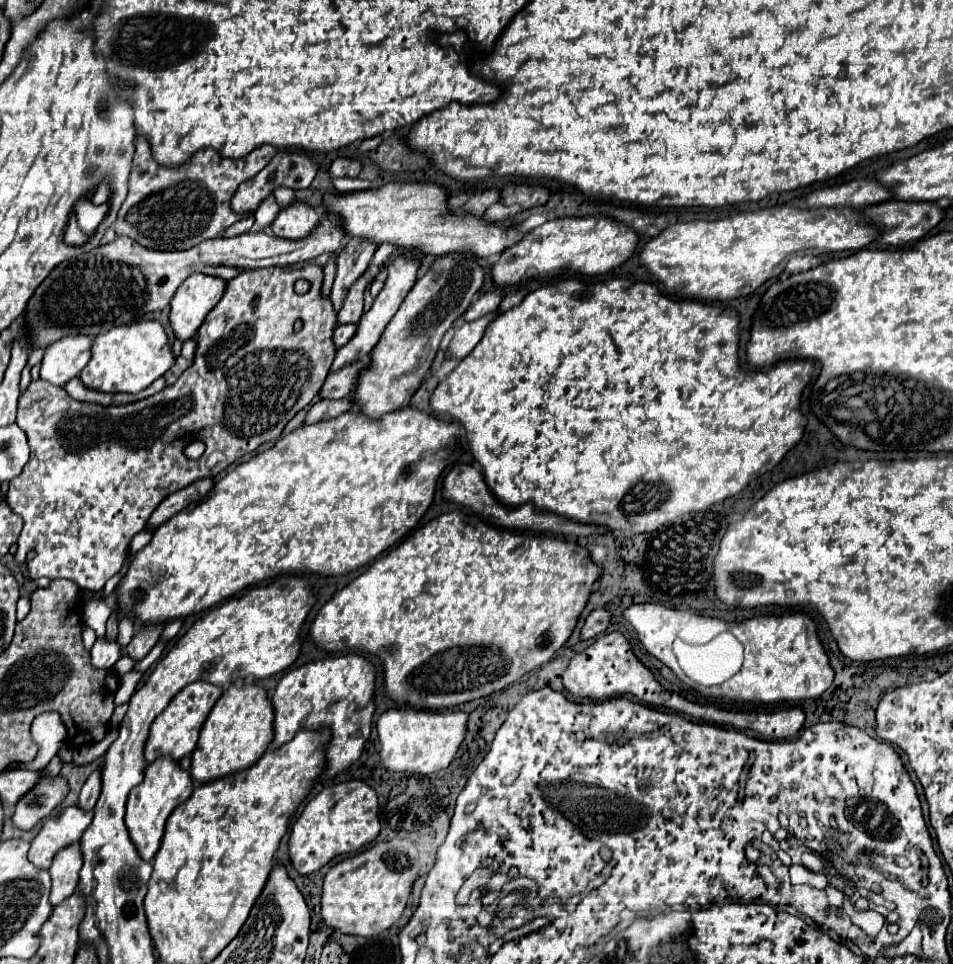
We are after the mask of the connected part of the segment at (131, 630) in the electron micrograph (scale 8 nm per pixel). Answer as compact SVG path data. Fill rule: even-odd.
M125 616L125 620L119 620L119 638L117 638L117 642L119 642L123 648L129 644L129 640L133 638L133 634L135 634L135 624L133 624L133 620L129 620L129 616Z

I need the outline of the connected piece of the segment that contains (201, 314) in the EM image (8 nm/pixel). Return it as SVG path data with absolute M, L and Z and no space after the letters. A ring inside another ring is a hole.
M191 274L171 300L171 326L175 336L185 342L193 338L209 310L221 300L227 280L219 276Z

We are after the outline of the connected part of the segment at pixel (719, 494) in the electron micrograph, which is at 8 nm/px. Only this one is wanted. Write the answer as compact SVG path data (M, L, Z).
M569 278L569 280L561 280L553 286L543 286L543 288L537 288L535 292L527 294L525 300L521 302L521 306L515 306L507 312L503 312L497 320L493 320L487 330L485 330L485 336L481 338L481 342L473 348L473 352L469 356L465 356L459 366L449 374L447 380L443 380L437 390L433 392L433 398L431 398L431 406L433 406L433 412L435 414L447 414L451 418L455 418L467 432L469 436L469 444L471 444L471 452L475 456L475 460L483 466L483 474L485 474L485 482L487 486L493 490L493 494L499 498L499 502L507 504L507 506L519 506L523 502L533 502L537 510L549 510L549 512L555 512L555 514L561 514L565 518L571 518L571 520L579 520L579 522L591 522L591 524L605 524L609 526L611 530L621 530L621 532L633 532L633 534L641 534L641 532L653 532L653 528L659 528L661 524L669 522L669 520L675 520L677 516L683 516L683 514L689 514L689 512L699 512L699 510L705 510L707 506L715 504L715 502L721 502L729 496L735 496L739 494L751 480L763 476L765 472L773 470L783 458L785 454L799 444L799 440L803 438L803 432L805 432L805 416L801 414L799 410L799 404L801 404L801 394L803 394L803 388L809 384L811 380L811 370L813 370L813 364L809 360L789 360L789 362L781 362L779 368L771 368L771 370L765 370L765 372L745 372L741 370L739 366L739 356L737 356L737 350L739 350L739 316L735 310L731 308L717 308L713 304L705 304L705 302L697 302L697 300L673 300L665 294L661 294L661 290L655 286L655 284L647 284L647 282L629 282L625 278L611 278L609 284L607 282L585 282L585 280L579 280L579 278Z

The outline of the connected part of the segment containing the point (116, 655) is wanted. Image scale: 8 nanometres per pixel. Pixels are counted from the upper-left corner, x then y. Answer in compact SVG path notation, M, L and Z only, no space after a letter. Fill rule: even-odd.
M97 638L91 648L91 660L95 668L111 668L121 658L121 646L107 638Z

